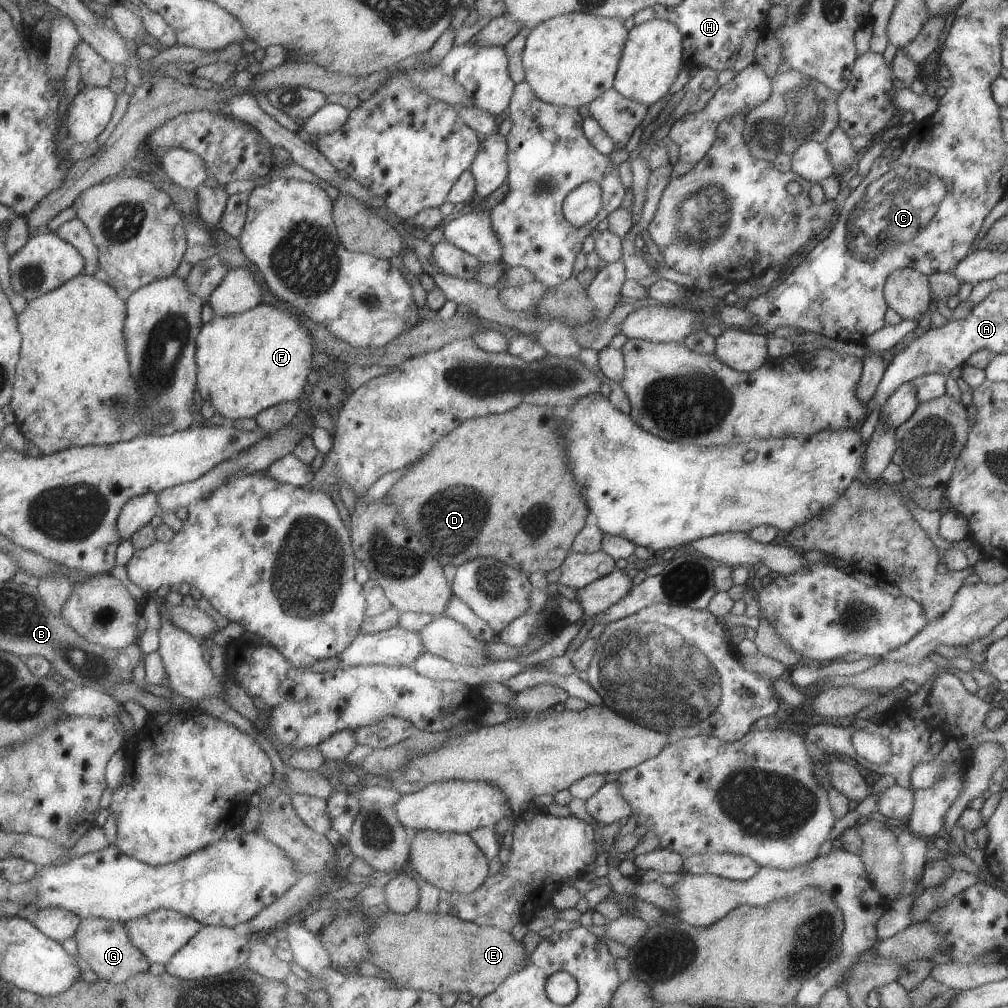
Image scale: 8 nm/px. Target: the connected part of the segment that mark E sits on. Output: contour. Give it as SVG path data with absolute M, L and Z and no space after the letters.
M385 909L385 914L371 917L375 922L370 932L370 942L374 952L368 962L389 974L396 987L431 992L439 996L454 992L467 992L477 999L496 990L513 972L521 970L529 952L525 952L521 940L515 940L511 932L493 926L478 926L445 913L423 914L416 909L409 913L393 913Z

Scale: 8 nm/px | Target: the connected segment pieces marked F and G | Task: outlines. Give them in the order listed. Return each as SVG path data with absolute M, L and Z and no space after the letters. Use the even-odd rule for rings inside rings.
M266 301L235 316L215 316L213 322L204 324L198 337L198 391L202 400L209 401L227 423L237 419L255 419L267 408L288 401L303 401L305 386L317 365L313 362L315 348L314 325L297 311L273 301Z
M107 918L83 919L75 936L78 942L78 955L83 964L91 968L100 979L107 980L114 985L121 985L137 974L148 972L150 959L141 948L131 942L131 934L125 923L111 921Z

